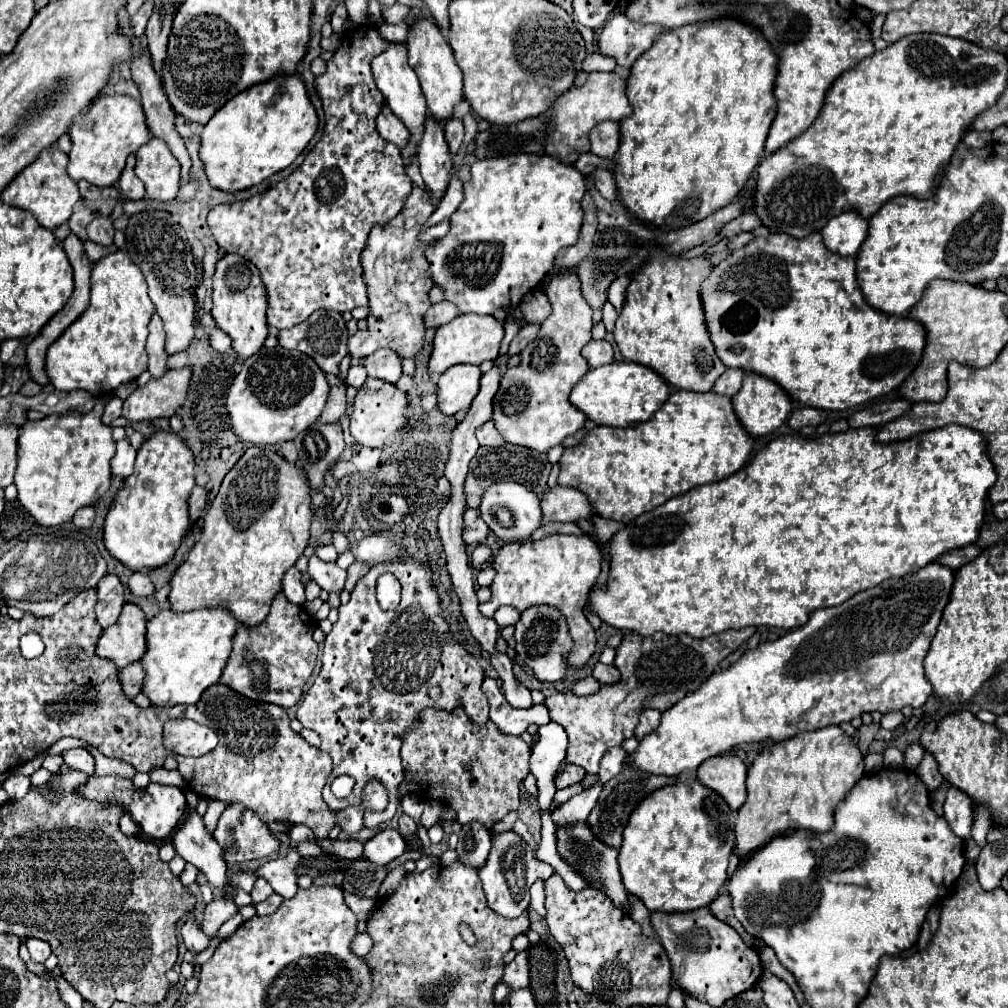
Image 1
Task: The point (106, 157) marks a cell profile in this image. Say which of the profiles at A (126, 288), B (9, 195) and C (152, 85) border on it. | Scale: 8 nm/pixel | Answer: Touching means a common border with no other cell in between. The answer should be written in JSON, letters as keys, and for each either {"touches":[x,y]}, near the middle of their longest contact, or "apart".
{"A":"apart","B":{"touches":[67,172]},"C":{"touches":[145,118]}}

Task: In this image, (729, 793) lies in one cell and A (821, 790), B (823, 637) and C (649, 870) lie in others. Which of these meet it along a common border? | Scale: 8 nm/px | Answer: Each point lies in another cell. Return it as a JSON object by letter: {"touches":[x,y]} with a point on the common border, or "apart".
{"A":{"touches":[746,789]},"B":{"touches":[709,758]},"C":{"touches":[717,793]}}

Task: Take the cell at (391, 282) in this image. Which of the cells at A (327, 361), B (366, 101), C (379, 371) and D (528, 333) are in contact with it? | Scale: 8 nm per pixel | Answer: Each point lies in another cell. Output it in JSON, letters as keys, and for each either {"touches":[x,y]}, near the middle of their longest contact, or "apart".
{"A":{"touches":[346,344]},"B":{"touches":[367,242]},"C":{"touches":[381,348]},"D":"apart"}

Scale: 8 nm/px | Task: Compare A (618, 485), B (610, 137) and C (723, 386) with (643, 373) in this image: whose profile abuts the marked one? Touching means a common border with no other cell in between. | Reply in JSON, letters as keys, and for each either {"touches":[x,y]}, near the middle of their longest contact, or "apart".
{"A":{"touches":[639,422]},"B":"apart","C":"apart"}

